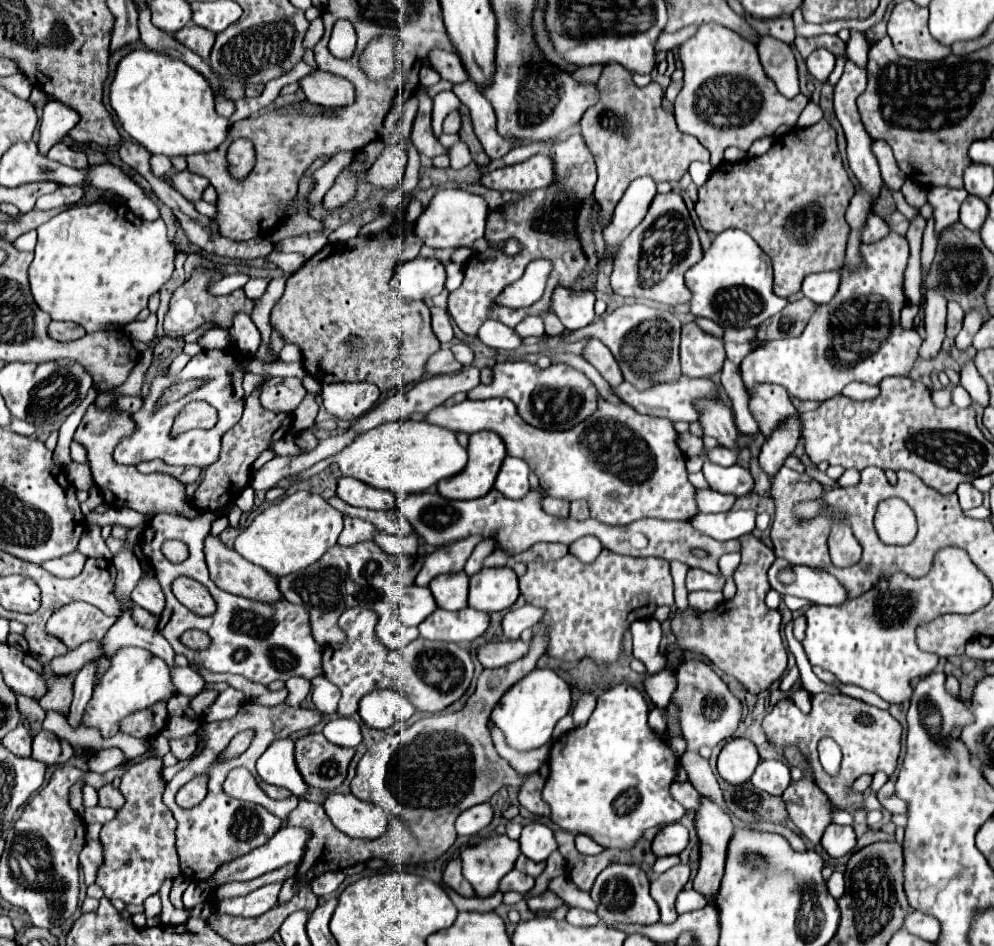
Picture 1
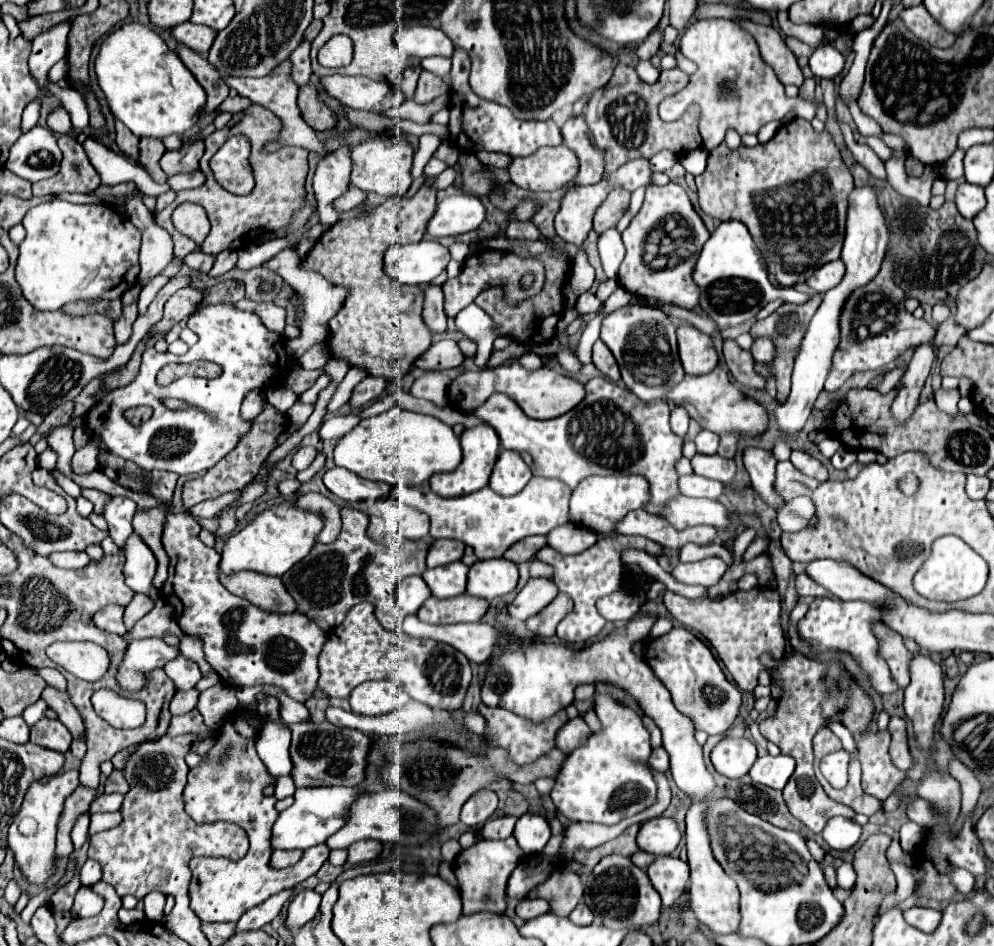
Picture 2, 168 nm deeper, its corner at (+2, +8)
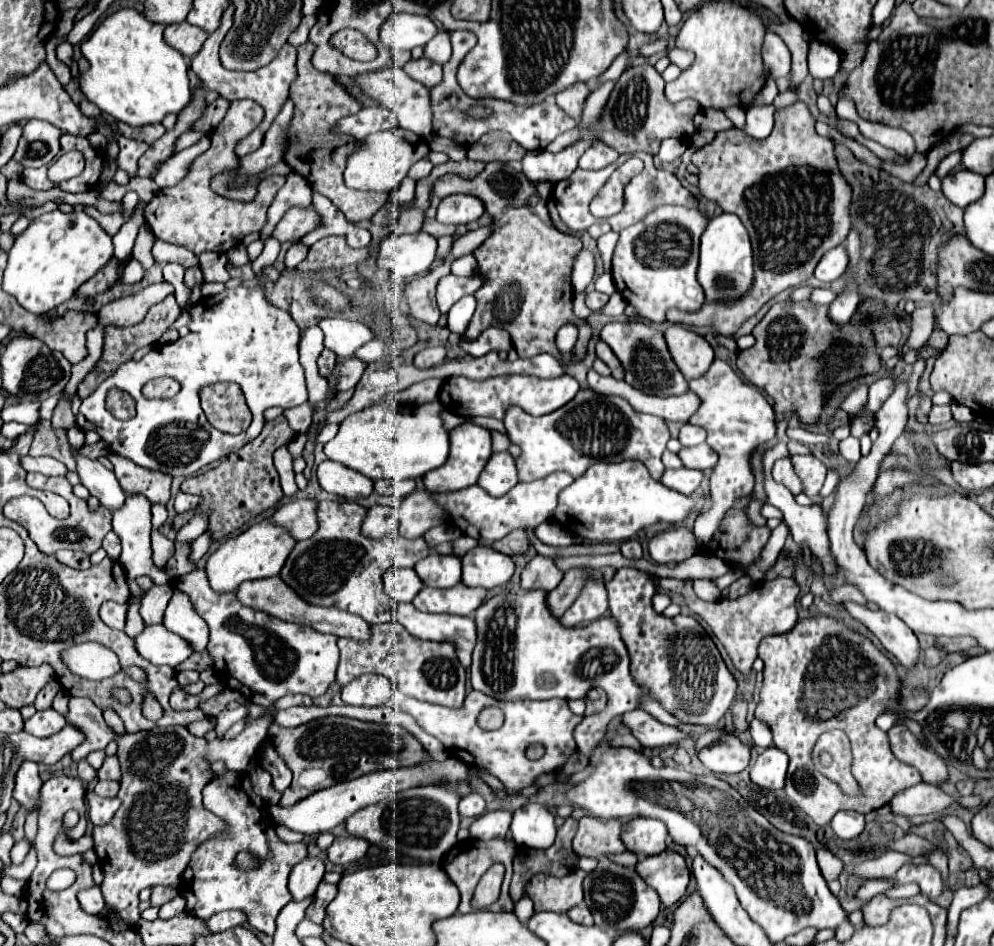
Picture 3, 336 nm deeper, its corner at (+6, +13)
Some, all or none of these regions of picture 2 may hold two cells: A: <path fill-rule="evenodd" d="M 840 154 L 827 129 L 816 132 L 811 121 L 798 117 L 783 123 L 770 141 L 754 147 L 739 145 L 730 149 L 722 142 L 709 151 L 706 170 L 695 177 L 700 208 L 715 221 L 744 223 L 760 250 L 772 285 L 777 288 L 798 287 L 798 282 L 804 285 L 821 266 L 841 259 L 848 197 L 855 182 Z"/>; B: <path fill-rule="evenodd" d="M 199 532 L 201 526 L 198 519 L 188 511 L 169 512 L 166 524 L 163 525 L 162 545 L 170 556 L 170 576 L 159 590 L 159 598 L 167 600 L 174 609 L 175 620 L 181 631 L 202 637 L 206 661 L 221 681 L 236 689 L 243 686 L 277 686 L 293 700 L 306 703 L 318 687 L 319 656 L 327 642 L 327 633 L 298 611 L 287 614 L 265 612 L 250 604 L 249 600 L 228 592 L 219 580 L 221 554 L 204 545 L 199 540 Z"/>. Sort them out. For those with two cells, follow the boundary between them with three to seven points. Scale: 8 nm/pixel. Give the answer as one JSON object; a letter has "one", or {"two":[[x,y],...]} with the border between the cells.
{"A":"one","B":"one"}

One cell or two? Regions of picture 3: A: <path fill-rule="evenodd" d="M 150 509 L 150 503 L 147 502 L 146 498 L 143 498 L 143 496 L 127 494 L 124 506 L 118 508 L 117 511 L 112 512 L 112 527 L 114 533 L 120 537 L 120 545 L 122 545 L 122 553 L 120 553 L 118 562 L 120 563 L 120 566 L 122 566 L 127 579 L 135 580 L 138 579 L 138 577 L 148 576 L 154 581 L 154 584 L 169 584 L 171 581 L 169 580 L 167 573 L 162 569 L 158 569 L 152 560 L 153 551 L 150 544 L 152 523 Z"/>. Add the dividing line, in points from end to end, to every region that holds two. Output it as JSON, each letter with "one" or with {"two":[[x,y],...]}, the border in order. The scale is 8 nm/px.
{"A":"one"}

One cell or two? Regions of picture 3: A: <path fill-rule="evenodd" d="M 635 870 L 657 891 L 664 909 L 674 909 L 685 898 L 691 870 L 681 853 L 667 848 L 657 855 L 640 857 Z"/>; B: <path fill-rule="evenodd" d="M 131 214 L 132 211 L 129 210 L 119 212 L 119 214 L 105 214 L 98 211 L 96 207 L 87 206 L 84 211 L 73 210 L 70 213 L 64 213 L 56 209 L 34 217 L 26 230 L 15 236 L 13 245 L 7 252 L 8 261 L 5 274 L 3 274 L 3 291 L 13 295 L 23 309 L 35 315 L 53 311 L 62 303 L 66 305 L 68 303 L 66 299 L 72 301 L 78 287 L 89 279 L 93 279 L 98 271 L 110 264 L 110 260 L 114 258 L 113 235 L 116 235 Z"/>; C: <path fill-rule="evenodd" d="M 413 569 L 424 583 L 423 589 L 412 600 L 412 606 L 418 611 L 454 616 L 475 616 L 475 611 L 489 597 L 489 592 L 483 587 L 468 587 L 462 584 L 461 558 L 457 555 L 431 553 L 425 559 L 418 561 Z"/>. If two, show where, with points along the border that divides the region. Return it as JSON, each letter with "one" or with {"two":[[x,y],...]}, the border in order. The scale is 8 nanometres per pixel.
{"A":"one","B":{"two":[[84,212],[92,216],[112,236]]},"C":{"two":[[461,582],[447,588],[424,586]]}}

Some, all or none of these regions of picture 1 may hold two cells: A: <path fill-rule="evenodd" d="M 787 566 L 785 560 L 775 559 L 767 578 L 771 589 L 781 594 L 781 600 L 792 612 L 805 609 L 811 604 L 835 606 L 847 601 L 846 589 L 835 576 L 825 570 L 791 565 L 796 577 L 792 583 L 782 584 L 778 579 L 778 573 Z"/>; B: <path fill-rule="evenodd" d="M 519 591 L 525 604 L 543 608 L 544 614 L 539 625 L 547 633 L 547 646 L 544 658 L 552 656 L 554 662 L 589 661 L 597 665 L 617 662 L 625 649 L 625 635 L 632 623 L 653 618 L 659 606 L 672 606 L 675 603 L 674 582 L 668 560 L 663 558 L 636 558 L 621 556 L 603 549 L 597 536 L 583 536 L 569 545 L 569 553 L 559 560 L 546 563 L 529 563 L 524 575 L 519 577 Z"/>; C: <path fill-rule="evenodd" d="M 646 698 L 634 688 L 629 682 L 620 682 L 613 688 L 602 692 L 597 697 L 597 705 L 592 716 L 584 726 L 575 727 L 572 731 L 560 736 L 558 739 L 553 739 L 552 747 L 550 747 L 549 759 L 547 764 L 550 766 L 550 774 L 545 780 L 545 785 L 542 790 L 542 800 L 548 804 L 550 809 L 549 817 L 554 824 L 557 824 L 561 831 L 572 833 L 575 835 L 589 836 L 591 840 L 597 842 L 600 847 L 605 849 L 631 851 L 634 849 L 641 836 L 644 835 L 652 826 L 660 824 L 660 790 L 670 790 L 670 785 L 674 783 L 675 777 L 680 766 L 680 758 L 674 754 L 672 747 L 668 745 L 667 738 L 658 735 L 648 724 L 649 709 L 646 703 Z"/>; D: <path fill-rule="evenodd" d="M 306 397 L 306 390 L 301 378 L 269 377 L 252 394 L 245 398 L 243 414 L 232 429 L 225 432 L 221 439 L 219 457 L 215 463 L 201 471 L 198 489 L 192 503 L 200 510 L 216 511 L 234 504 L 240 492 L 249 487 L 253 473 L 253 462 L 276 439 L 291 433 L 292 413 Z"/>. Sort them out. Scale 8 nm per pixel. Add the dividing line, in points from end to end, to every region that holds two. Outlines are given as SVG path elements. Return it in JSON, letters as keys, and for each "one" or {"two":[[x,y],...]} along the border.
{"A":{"two":[[781,597],[785,594],[791,594],[811,603]]},"B":{"two":[[602,548],[599,554],[590,562],[582,561],[572,553],[569,553]]},"C":"one","D":{"two":[[259,387],[258,401],[264,408],[291,413]]}}

